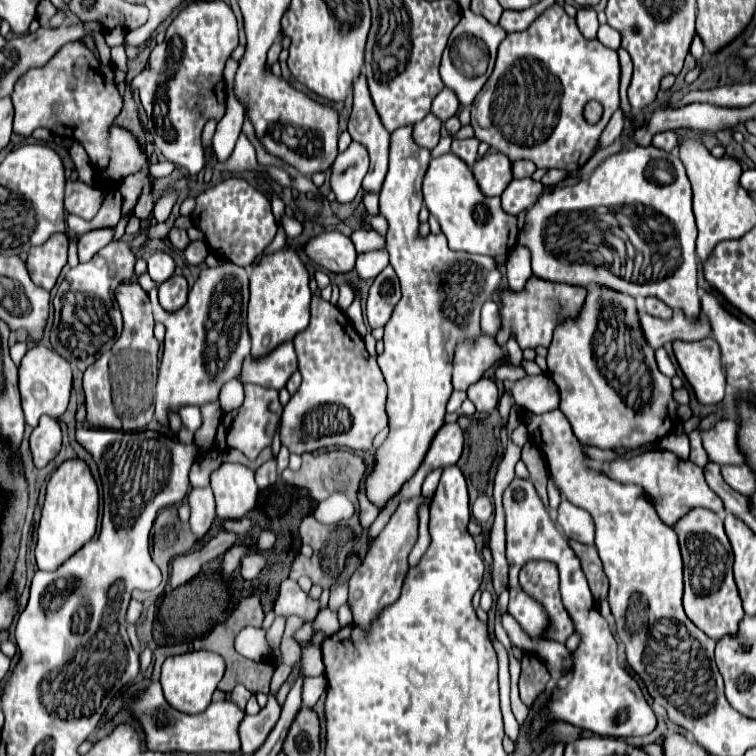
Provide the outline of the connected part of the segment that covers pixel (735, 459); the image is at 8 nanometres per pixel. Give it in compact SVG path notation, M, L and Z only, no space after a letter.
M733 418L717 420L709 430L699 430L709 460L717 464L745 464L737 448L737 422Z

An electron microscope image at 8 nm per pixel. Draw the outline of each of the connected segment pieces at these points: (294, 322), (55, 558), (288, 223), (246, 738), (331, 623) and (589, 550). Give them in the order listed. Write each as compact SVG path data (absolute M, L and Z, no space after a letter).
M285 246L281 252L265 254L251 272L251 300L249 300L249 334L253 340L253 356L263 356L275 350L281 342L293 340L297 332L309 324L309 272L297 252Z
M81 458L65 460L49 478L41 522L37 528L37 566L39 570L55 570L85 546L97 530L100 493L89 466Z
M284 214L281 220L286 235L290 238L298 237L302 232L302 225L294 217Z
M269 698L267 706L261 708L256 715L246 714L239 724L239 736L241 736L241 752L253 754L267 738L267 734L273 730L281 714L281 706L275 698Z
M323 606L313 620L313 636L319 634L319 632L325 634L325 636L331 636L339 628L341 626L339 626L339 620L337 620L337 610L331 610L329 606Z
M569 540L569 544L571 544L571 548L575 550L575 554L579 556L581 564L583 564L583 572L587 576L587 582L589 582L589 588L593 592L593 598L597 602L599 600L605 600L607 598L609 582L607 582L607 576L603 572L601 560L597 556L597 548L595 546L581 544L581 542L575 542L575 540Z

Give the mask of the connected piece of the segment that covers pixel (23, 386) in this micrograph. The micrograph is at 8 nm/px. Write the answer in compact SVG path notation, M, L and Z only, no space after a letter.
M43 344L29 348L19 364L19 394L25 412L25 422L35 428L43 414L59 418L67 410L71 384L73 384L73 372L63 356L59 356L55 350L45 348Z

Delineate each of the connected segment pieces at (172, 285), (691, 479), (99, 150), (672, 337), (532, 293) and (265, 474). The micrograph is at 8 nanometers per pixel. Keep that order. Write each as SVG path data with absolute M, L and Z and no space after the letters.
M171 276L159 286L159 304L165 312L175 312L187 302L187 280L183 276Z
M649 450L649 452L643 452L633 458L615 458L611 462L603 462L603 466L599 470L605 476L609 476L621 484L641 486L643 492L649 496L653 508L657 510L657 516L667 526L673 526L683 514L687 514L691 508L697 508L697 506L709 508L713 512L723 510L721 498L717 498L717 494L707 488L703 470L697 468L693 462L681 460L673 452L667 452L667 450Z
M71 42L63 48L63 52L57 52L45 66L31 68L17 80L15 90L11 94L13 106L15 106L15 120L13 120L13 132L21 136L31 136L35 128L47 128L51 134L67 138L67 140L79 140L83 142L83 148L91 160L91 164L97 168L105 168L109 160L109 150L105 142L105 132L115 122L117 114L123 108L123 98L115 84L115 72L113 66L107 64L107 76L101 70L101 62L95 58L95 54L83 44L83 42Z
M639 308L639 320L643 336L653 350L661 348L667 342L703 340L709 336L709 322L705 316L701 316L701 320L689 320L681 312L673 312L671 320L661 320L645 314L643 308Z
M531 276L521 292L501 290L499 292L501 328L495 336L497 344L505 346L509 338L515 338L521 350L537 348L537 346L547 348L551 344L551 336L557 324L561 324L561 320L567 320L567 318L577 318L577 314L581 312L585 304L585 296L587 296L587 290L583 286L551 282L551 280L543 280L537 276Z
M269 460L265 464L261 464L257 470L255 470L255 480L257 480L257 486L263 490L263 488L269 488L271 484L275 484L277 480L277 470L275 470L275 460Z

